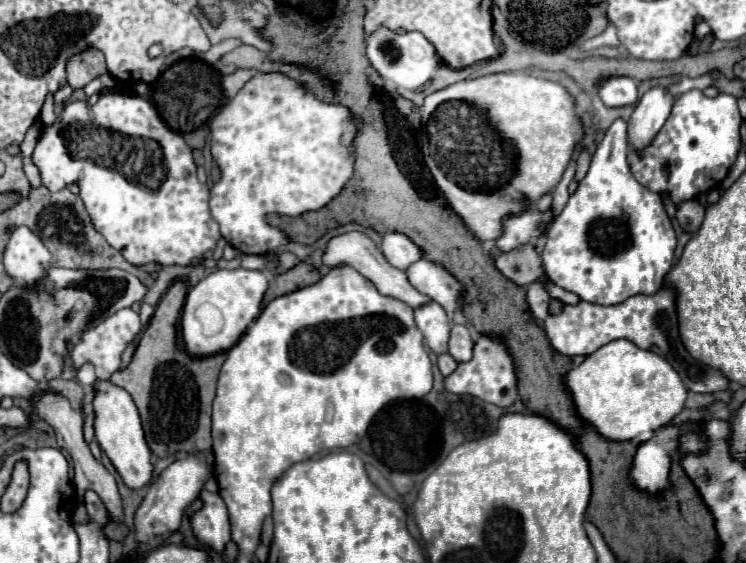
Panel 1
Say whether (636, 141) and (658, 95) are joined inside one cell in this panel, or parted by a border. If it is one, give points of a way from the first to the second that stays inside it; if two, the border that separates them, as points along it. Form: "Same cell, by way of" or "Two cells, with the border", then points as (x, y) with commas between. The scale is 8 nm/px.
Same cell, by way of (647, 118)

